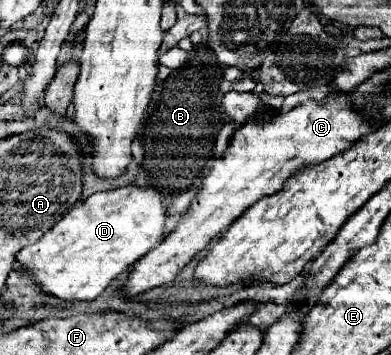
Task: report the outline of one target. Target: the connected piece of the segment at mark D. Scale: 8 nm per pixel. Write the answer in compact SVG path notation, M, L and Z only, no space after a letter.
M125 185L113 191L97 191L85 201L77 201L37 243L21 249L17 259L23 269L33 273L45 293L67 301L93 301L119 273L163 239L167 221L163 201L165 195L155 187Z

